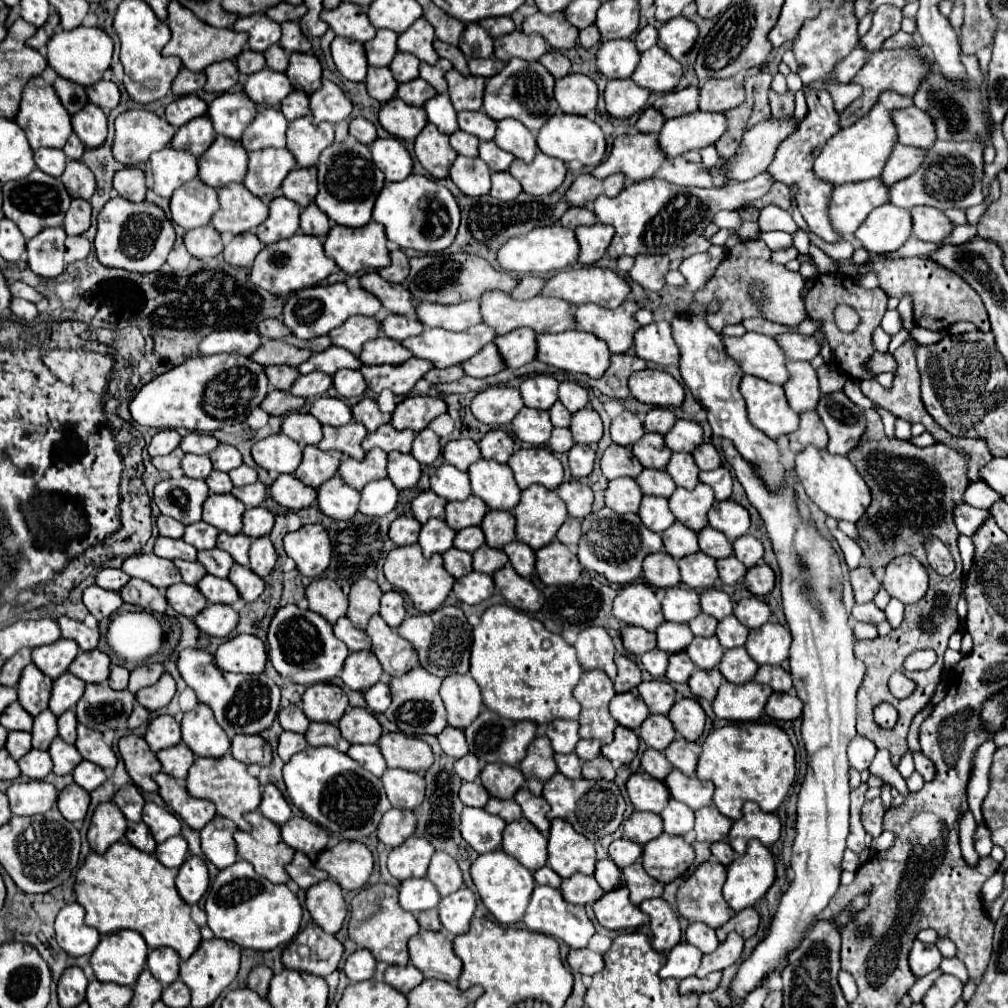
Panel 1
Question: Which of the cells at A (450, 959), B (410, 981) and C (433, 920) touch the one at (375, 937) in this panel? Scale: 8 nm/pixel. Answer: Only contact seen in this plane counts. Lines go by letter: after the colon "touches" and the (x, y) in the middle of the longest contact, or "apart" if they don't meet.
A: touches (407, 945)
B: touches (399, 964)
C: touches (418, 922)

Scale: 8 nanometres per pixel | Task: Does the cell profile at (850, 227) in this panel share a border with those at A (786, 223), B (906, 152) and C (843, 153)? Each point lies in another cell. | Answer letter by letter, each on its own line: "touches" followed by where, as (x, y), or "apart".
A: apart
B: touches (882, 181)
C: touches (857, 181)

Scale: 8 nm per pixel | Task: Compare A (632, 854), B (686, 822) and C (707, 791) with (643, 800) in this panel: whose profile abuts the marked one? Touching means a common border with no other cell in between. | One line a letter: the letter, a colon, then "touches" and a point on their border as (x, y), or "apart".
A: apart
B: touches (665, 805)
C: touches (667, 788)

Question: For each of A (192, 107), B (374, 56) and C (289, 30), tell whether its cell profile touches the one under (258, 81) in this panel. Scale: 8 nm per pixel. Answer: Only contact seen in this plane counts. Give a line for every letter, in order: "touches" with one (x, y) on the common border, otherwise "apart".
A: apart
B: apart
C: apart

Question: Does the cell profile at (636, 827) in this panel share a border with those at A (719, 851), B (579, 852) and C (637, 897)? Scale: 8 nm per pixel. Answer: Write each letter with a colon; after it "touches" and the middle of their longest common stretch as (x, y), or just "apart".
A: apart
B: apart
C: apart

